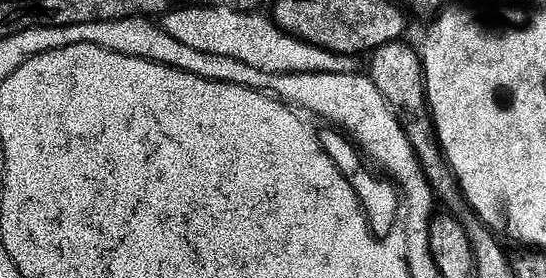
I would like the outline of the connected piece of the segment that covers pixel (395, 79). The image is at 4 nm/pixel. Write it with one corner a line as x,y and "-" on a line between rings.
403,42
386,43
370,52
371,80
373,85
377,85
377,89
381,89
381,93
387,98
387,104
398,115
399,123
405,129
405,137
409,137
409,145
413,145
421,161
421,169
431,182
432,192
442,202
444,199
447,203
458,204
461,199
459,188
455,186
455,177
447,168
447,162
443,160
443,152
435,141
435,127
427,113
427,98
423,96
423,65
419,62
419,51

